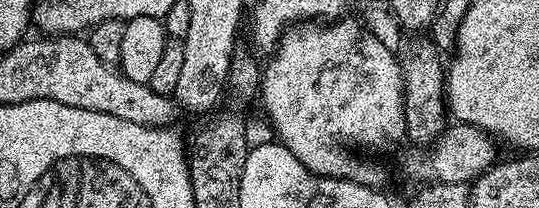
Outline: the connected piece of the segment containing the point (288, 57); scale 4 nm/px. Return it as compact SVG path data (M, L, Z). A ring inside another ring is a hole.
M333 20L328 24L298 24L289 27L282 34L280 42L277 43L277 49L273 51L271 57L266 61L270 62L264 63L259 101L261 100L262 104L265 105L265 114L269 117L274 132L277 133L274 134L276 141L287 147L291 152L291 156L295 156L295 160L299 160L299 164L303 164L303 168L307 168L312 174L317 174L321 178L342 178L343 180L358 182L364 186L381 188L384 187L385 182L384 168L377 162L364 162L363 159L356 158L349 150L389 150L392 148L393 142L402 141L405 138L405 117L403 116L405 85L401 75L401 63L398 55L383 44L379 44L379 40L375 40L375 36L369 33L360 21L345 21Z

